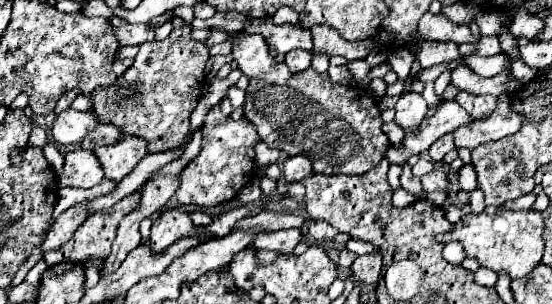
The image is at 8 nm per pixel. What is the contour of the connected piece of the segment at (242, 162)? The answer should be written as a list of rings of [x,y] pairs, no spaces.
[[[221,103],[209,109],[201,131],[203,131],[201,153],[197,155],[197,159],[189,161],[181,171],[175,199],[179,205],[197,205],[207,209],[217,207],[223,201],[231,201],[251,181],[255,173],[253,147],[259,141],[259,137],[247,119],[233,121],[231,117],[223,117]]]

